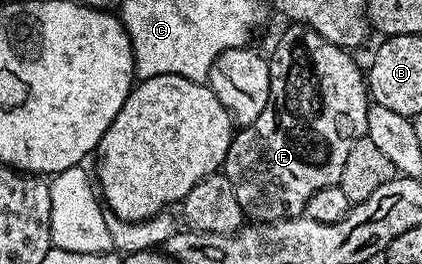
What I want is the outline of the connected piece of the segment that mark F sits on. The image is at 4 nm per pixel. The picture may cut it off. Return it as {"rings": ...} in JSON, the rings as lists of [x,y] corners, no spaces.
{"rings":[[[299,24],[285,25],[284,35],[276,42],[272,54],[268,58],[270,68],[270,96],[266,108],[262,108],[262,116],[254,120],[248,126],[240,126],[232,135],[232,143],[226,152],[222,172],[230,180],[234,192],[238,196],[238,204],[244,209],[245,215],[254,222],[281,222],[283,218],[299,218],[304,214],[306,204],[314,192],[318,192],[327,186],[338,186],[342,180],[342,168],[346,164],[346,156],[350,156],[350,148],[358,138],[365,137],[368,132],[368,107],[370,105],[370,95],[366,81],[365,71],[360,70],[360,66],[351,58],[349,51],[343,46],[330,44],[318,32],[314,32],[308,26]]]}

